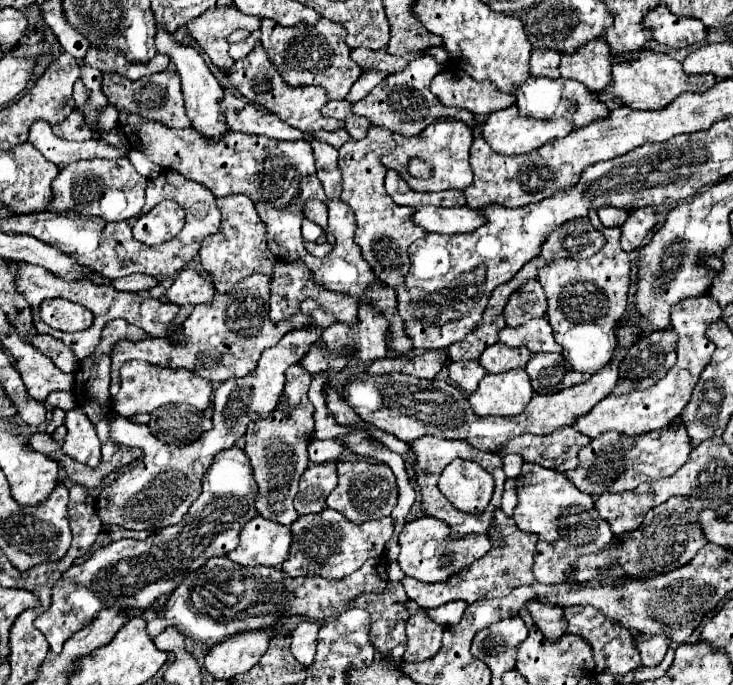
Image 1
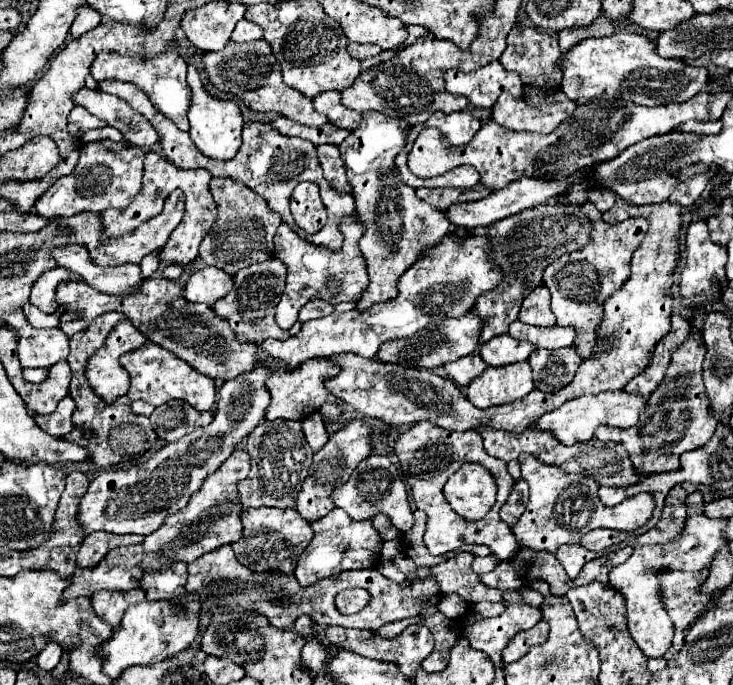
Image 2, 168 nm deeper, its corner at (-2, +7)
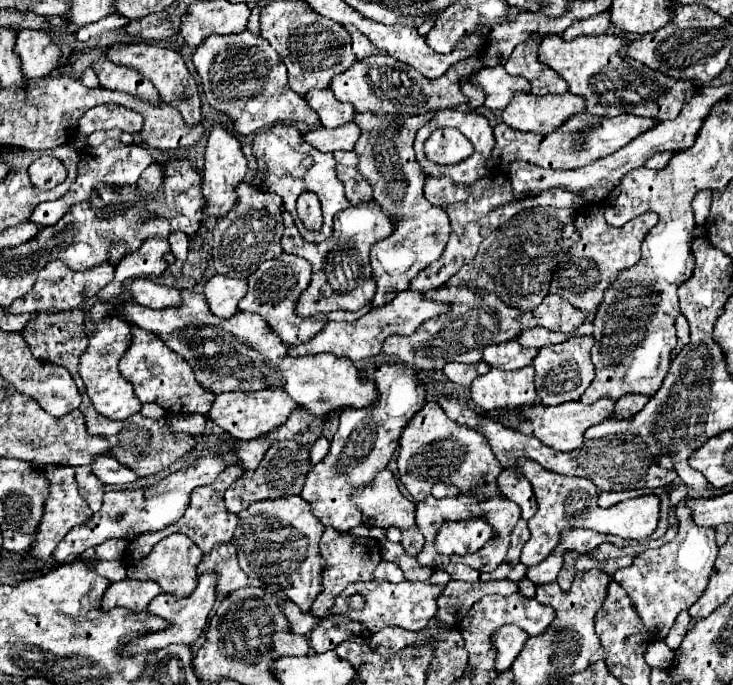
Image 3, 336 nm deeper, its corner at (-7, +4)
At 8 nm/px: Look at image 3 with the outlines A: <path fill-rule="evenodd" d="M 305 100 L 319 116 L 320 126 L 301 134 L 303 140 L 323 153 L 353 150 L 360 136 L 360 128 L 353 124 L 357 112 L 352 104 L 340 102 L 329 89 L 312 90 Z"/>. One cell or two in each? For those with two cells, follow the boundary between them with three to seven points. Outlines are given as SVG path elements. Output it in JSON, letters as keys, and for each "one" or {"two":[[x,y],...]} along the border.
{"A":{"two":[[352,123],[345,123],[335,128],[320,125]]}}

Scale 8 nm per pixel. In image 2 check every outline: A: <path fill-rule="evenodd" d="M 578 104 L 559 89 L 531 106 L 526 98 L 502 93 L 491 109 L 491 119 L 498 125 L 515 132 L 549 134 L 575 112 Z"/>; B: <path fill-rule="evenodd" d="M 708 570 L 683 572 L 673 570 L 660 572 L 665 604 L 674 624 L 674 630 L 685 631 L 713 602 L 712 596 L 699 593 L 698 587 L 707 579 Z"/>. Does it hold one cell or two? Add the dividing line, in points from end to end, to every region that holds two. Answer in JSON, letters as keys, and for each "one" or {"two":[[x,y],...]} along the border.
{"A":"one","B":"one"}

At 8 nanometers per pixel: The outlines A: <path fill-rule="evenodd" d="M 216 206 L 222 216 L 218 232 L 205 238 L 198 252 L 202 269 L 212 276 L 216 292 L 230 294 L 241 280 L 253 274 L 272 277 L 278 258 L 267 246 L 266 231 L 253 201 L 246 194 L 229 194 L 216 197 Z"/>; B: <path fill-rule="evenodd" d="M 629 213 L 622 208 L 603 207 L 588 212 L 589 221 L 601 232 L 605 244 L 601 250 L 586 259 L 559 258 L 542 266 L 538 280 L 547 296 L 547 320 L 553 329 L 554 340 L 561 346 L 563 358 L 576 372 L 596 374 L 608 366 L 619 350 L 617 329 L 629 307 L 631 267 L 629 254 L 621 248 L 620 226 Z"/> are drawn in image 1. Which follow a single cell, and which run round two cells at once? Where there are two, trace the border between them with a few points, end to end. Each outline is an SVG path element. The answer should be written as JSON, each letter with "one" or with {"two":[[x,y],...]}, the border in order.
{"A":"one","B":{"two":[[598,210],[597,215],[604,225],[619,227]]}}

